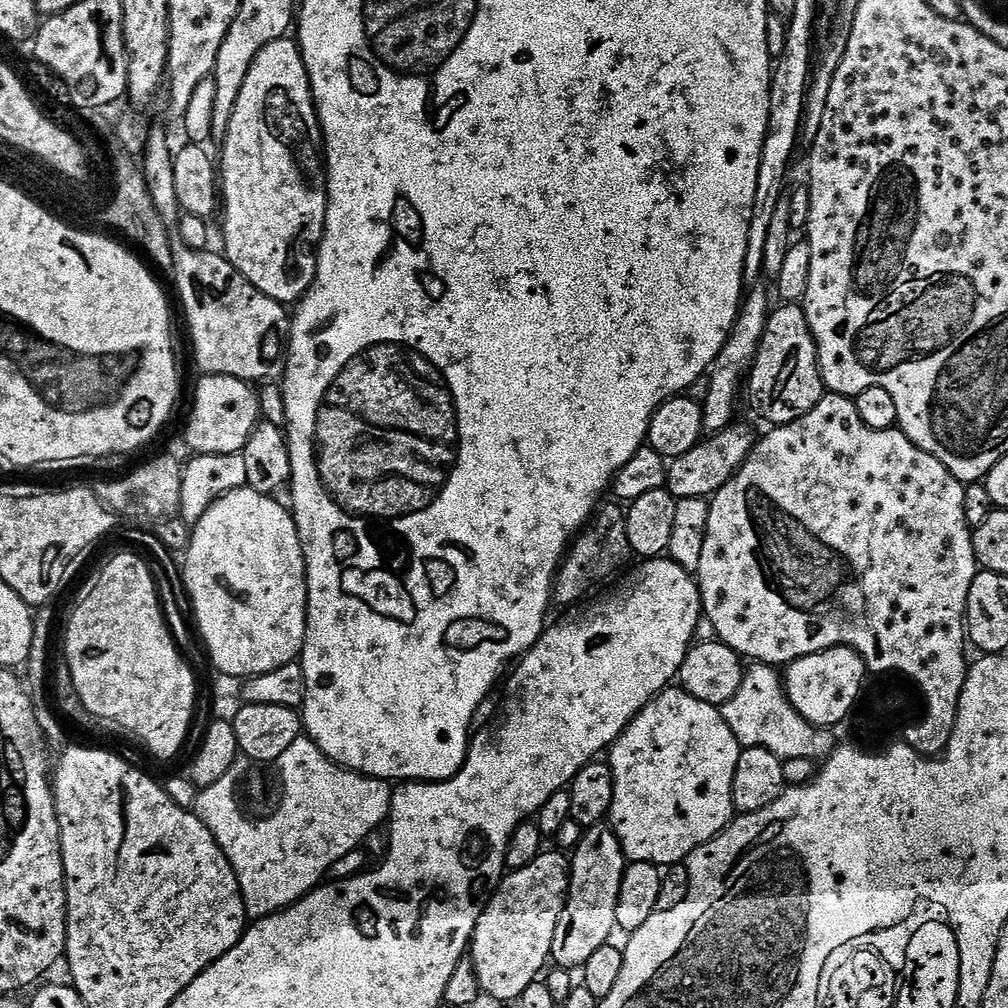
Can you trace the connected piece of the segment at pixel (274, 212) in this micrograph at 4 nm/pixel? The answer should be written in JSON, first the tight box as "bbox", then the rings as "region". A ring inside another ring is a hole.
{"bbox":[218,38,328,306],"region":[[[285,38],[270,42],[258,58],[254,58],[254,66],[250,66],[250,74],[246,74],[246,82],[242,86],[242,94],[238,94],[238,102],[234,105],[234,118],[230,118],[230,130],[226,130],[222,141],[220,156],[218,152],[218,179],[222,185],[222,216],[224,212],[224,248],[223,255],[244,275],[255,288],[262,290],[279,304],[292,306],[307,292],[316,277],[316,250],[320,239],[324,236],[324,223],[328,209],[328,190],[326,172],[322,167],[322,133],[320,120],[316,116],[316,103],[312,97],[310,78],[306,74],[306,62],[302,62],[300,45],[295,39]]]}

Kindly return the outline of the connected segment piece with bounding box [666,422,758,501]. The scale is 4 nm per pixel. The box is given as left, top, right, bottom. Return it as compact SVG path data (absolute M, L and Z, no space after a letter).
M733 422L729 428L709 435L695 444L690 451L667 465L667 490L677 501L682 499L702 499L715 496L726 482L730 482L737 470L748 461L748 455L756 447L757 433L752 433L741 422Z

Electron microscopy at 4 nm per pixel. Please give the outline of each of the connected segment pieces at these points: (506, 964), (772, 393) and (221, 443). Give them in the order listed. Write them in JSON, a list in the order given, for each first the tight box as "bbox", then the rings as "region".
[{"bbox":[470,850,572,1001],"region":[[[545,850],[534,862],[509,871],[488,897],[488,905],[478,918],[470,945],[470,959],[478,974],[480,991],[492,1000],[519,1001],[526,986],[541,979],[540,971],[549,967],[554,946],[554,930],[558,930],[558,918],[562,918],[564,904],[568,900],[568,883],[572,881],[569,857],[560,850]]]},{"bbox":[746,303,826,426],"region":[[[781,303],[781,308],[773,307],[771,309],[768,321],[766,322],[766,330],[762,334],[762,342],[760,343],[760,349],[756,355],[756,360],[752,364],[752,371],[748,373],[746,377],[746,396],[752,399],[752,408],[761,416],[764,420],[769,420],[769,425],[779,426],[782,424],[789,424],[794,422],[798,418],[802,418],[806,414],[810,414],[810,410],[814,410],[814,406],[818,406],[818,402],[825,396],[826,389],[824,387],[824,379],[820,376],[820,359],[816,357],[816,339],[812,337],[812,331],[810,330],[810,322],[806,318],[803,307],[799,303]]]},{"bbox":[184,374,262,456],"region":[[[204,374],[199,378],[201,380],[196,384],[196,393],[192,396],[192,413],[184,428],[185,442],[197,456],[243,453],[250,434],[262,419],[257,389],[247,380],[229,376]]]}]

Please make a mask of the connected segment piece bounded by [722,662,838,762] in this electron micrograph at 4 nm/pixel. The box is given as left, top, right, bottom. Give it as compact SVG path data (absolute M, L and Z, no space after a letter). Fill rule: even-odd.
M753 663L745 671L742 686L738 686L738 694L730 698L730 702L722 705L726 718L726 726L734 730L734 738L738 738L741 749L765 748L780 760L790 758L806 758L823 762L836 751L838 741L836 732L826 728L815 728L788 701L788 693L784 690L781 673L771 664Z

